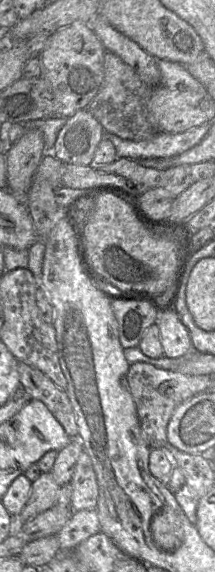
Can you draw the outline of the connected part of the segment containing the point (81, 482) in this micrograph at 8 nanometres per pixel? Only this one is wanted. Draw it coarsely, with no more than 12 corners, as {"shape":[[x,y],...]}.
{"shape":[[85,451],[71,485],[74,511],[96,509],[99,488]]}

